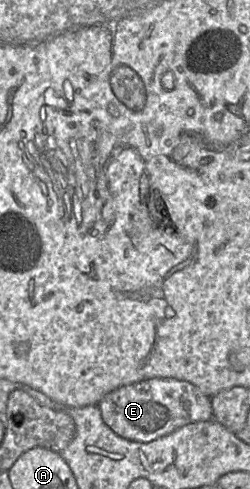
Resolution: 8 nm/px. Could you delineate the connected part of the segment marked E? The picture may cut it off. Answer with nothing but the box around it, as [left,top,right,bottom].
[97,377,213,442]

